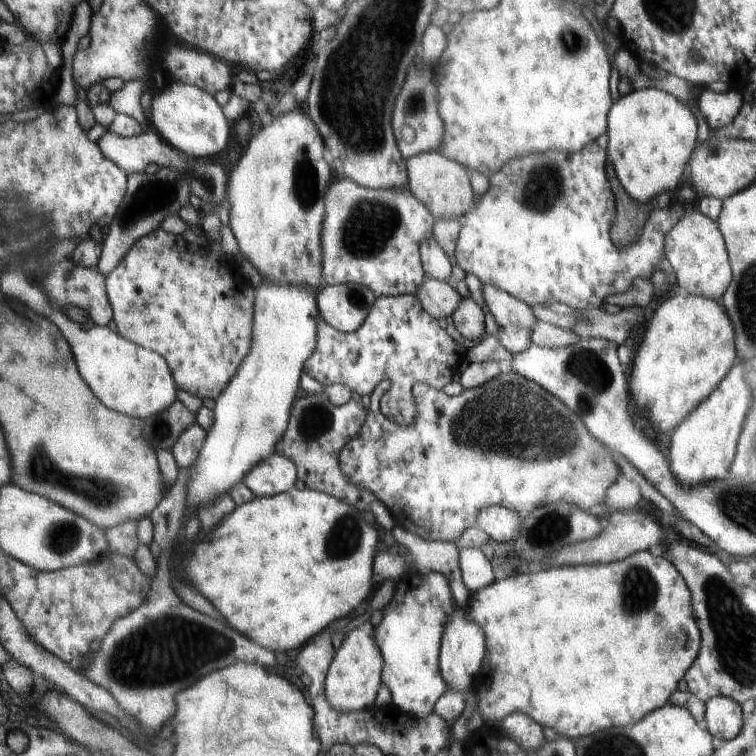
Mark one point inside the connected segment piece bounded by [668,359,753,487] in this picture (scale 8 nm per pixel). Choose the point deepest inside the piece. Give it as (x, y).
(703, 448)

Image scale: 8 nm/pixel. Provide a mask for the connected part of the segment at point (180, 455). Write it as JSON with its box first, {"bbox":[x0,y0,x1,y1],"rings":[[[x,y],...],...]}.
{"bbox":[170,422,208,469],"rings":[[[197,422],[190,425],[181,434],[179,440],[170,450],[179,469],[190,469],[195,464],[207,436],[208,433]]]}

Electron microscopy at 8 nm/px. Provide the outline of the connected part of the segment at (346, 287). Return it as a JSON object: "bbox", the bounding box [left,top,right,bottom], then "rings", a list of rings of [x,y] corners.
{"bbox":[317,284,377,333],"rings":[[[363,284],[325,285],[317,294],[320,318],[343,333],[356,333],[367,320],[377,296]]]}

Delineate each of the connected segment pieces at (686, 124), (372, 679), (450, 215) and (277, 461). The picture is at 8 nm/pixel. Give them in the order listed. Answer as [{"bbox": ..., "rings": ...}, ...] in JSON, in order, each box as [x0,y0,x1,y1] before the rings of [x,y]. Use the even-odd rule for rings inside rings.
[{"bbox":[606,88,701,203],"rings":[[[655,88],[634,89],[630,94],[618,98],[610,109],[606,134],[612,168],[616,171],[619,183],[626,189],[627,195],[639,203],[678,188],[696,140],[701,139],[696,138],[696,120],[689,106],[672,93]]]},{"bbox":[325,622,384,712],"rings":[[[370,622],[354,628],[345,637],[342,645],[336,651],[336,656],[333,658],[325,678],[326,696],[328,696],[330,704],[340,712],[370,710],[374,708],[374,700],[376,700],[378,688],[383,681],[381,674],[384,660],[382,660],[380,648],[372,636]]]},{"bbox":[405,150,475,220],"rings":[[[441,150],[420,153],[405,159],[405,162],[408,166],[408,188],[418,200],[425,203],[435,220],[454,220],[475,206],[467,168],[454,159],[446,158]]]},{"bbox":[243,452,296,498],"rings":[[[274,452],[268,460],[260,462],[243,483],[258,498],[276,496],[294,486],[296,469],[296,464],[292,464],[289,458]]]}]

